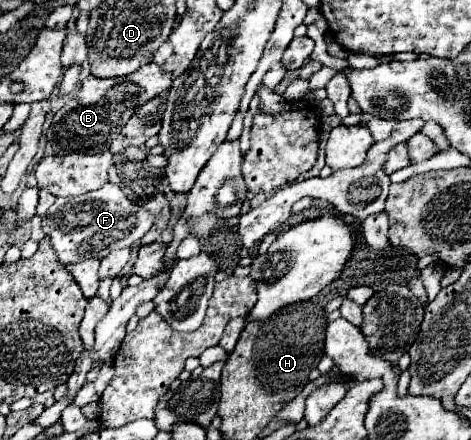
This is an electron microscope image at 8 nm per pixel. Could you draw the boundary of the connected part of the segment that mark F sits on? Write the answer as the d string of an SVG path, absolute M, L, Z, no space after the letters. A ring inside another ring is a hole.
M107 184L97 192L83 194L81 198L57 198L43 218L43 232L51 238L63 264L81 262L89 256L101 260L111 250L133 246L145 236L145 232L149 232L149 228L153 228L153 214L127 198L117 184Z

